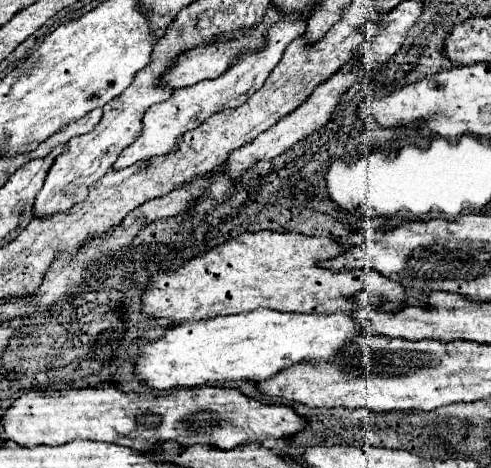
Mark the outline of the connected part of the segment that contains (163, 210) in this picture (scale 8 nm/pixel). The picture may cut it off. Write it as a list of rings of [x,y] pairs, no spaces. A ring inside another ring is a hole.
[[[206,177],[194,179],[188,187],[178,187],[176,191],[168,193],[166,197],[160,197],[160,199],[152,201],[150,205],[140,205],[138,209],[134,209],[134,211],[122,221],[122,225],[124,225],[124,227],[130,227],[130,225],[134,225],[134,223],[142,217],[142,219],[144,219],[142,227],[146,227],[146,225],[150,225],[152,221],[166,219],[166,217],[174,217],[174,215],[178,215],[178,213],[186,213],[186,211],[188,211],[186,207],[190,205],[190,201],[192,201],[194,197],[198,197],[198,195],[204,191],[202,187],[206,187],[206,185],[208,185],[208,179],[206,179]]]

